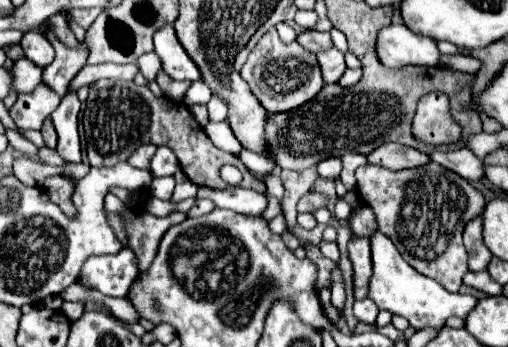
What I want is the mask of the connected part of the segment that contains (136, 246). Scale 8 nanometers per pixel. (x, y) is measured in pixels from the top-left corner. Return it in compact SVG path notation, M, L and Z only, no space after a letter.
M141 212L139 216L137 214L129 214L129 248L135 250L137 258L139 258L139 268L141 272L149 268L151 260L155 258L155 252L157 252L157 246L159 246L159 240L161 236L175 224L183 222L187 218L187 214L183 212L173 212L165 218L159 218L159 216L153 216L149 212Z

